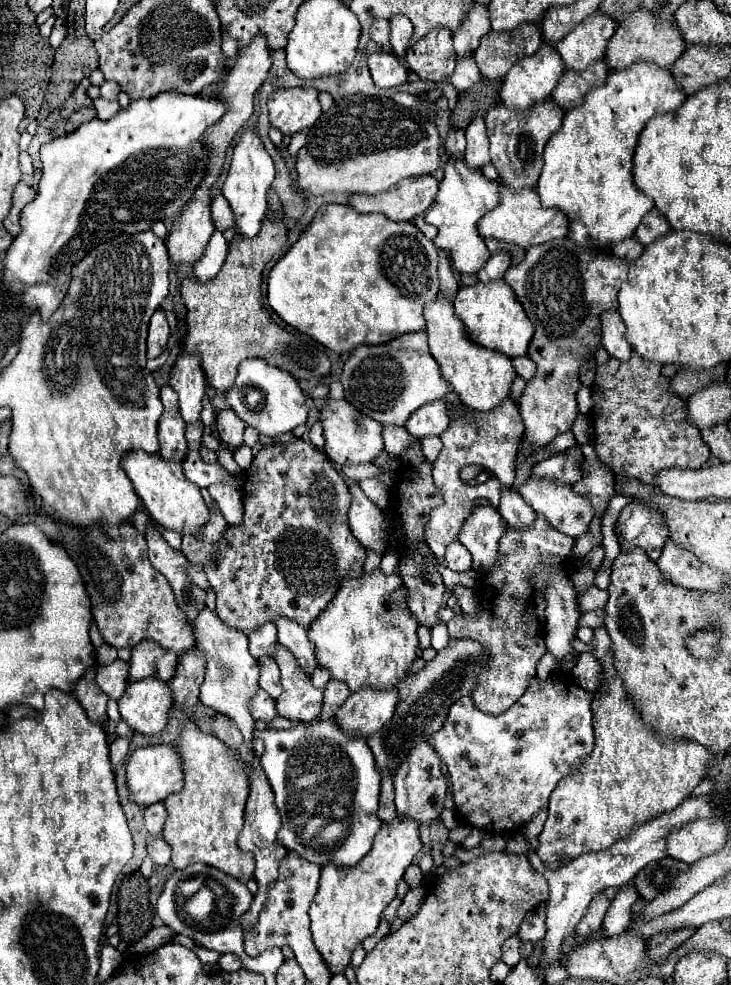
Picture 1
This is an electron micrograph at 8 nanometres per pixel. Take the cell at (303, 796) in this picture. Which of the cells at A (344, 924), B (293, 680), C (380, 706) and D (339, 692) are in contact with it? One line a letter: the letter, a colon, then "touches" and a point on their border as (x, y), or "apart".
A: touches (361, 859)
B: touches (307, 722)
C: touches (347, 732)
D: touches (326, 719)

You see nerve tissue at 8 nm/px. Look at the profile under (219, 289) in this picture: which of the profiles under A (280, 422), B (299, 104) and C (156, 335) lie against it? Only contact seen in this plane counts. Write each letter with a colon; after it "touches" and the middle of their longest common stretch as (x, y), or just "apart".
A: touches (264, 361)
B: apart
C: apart

